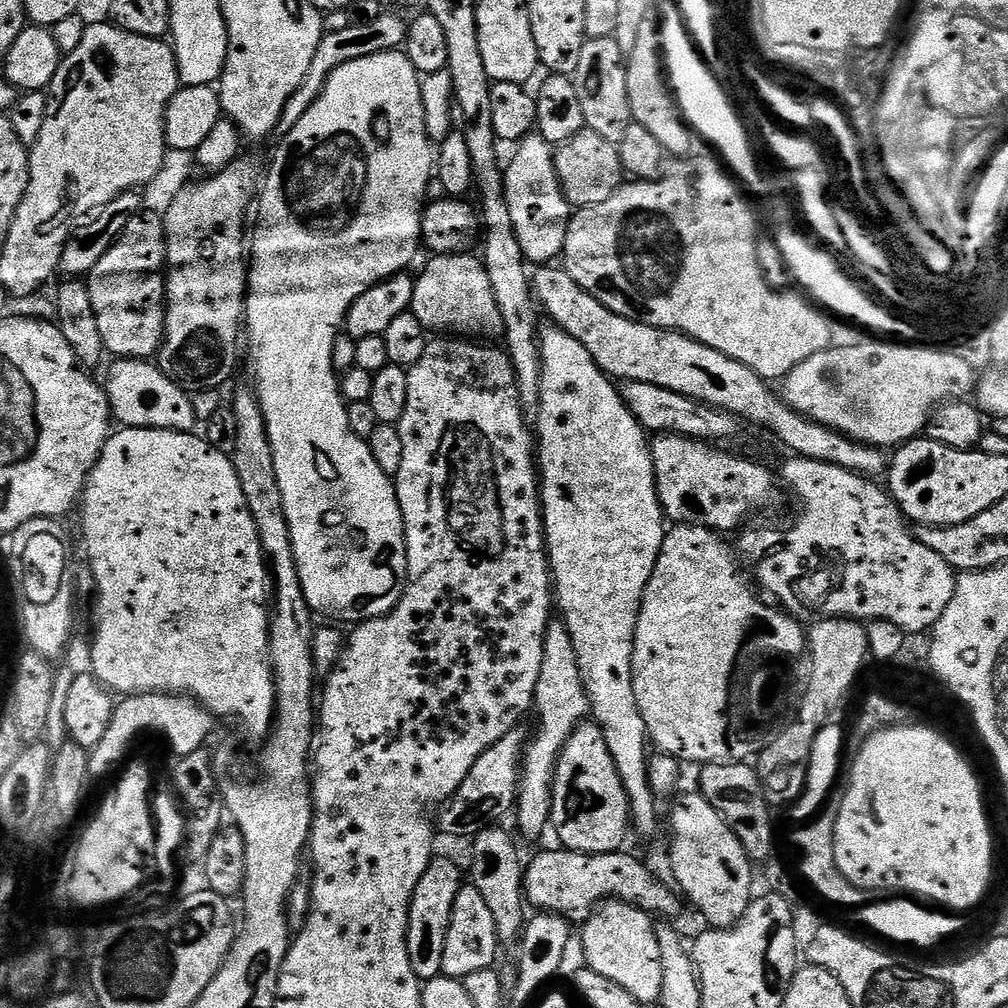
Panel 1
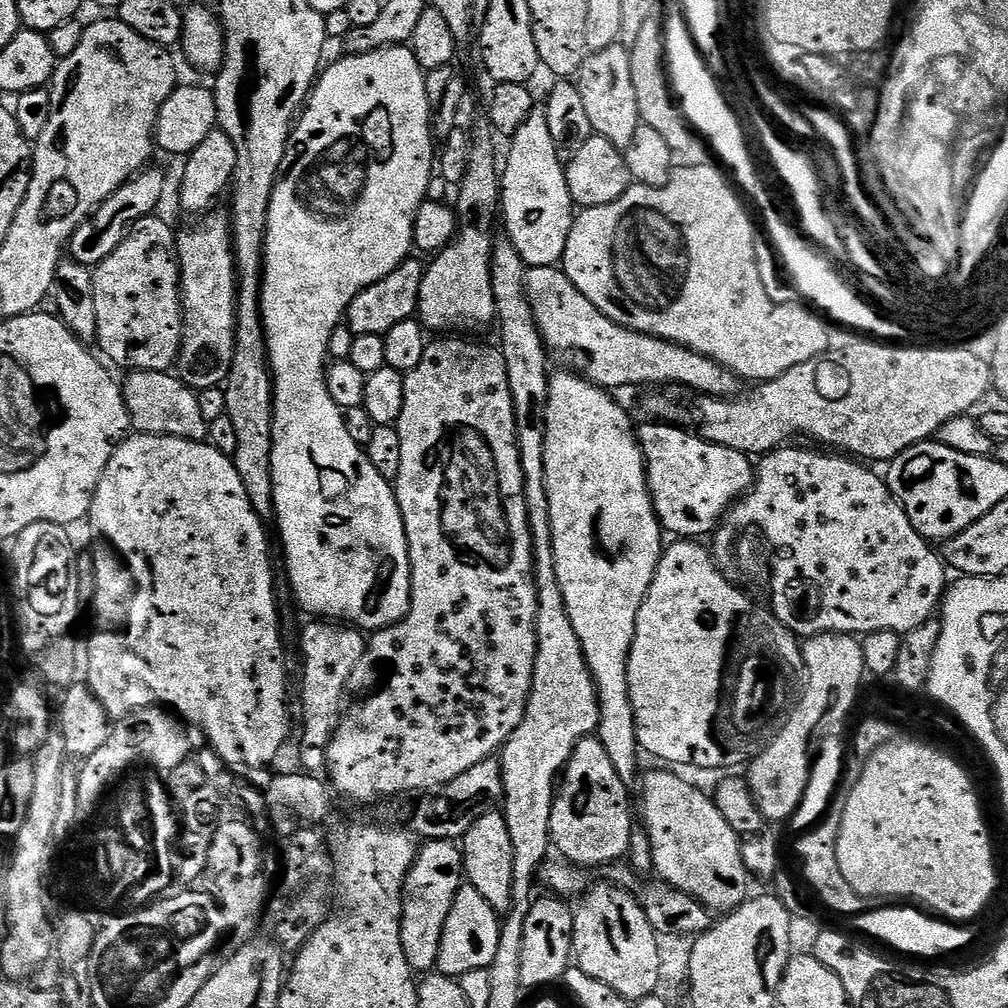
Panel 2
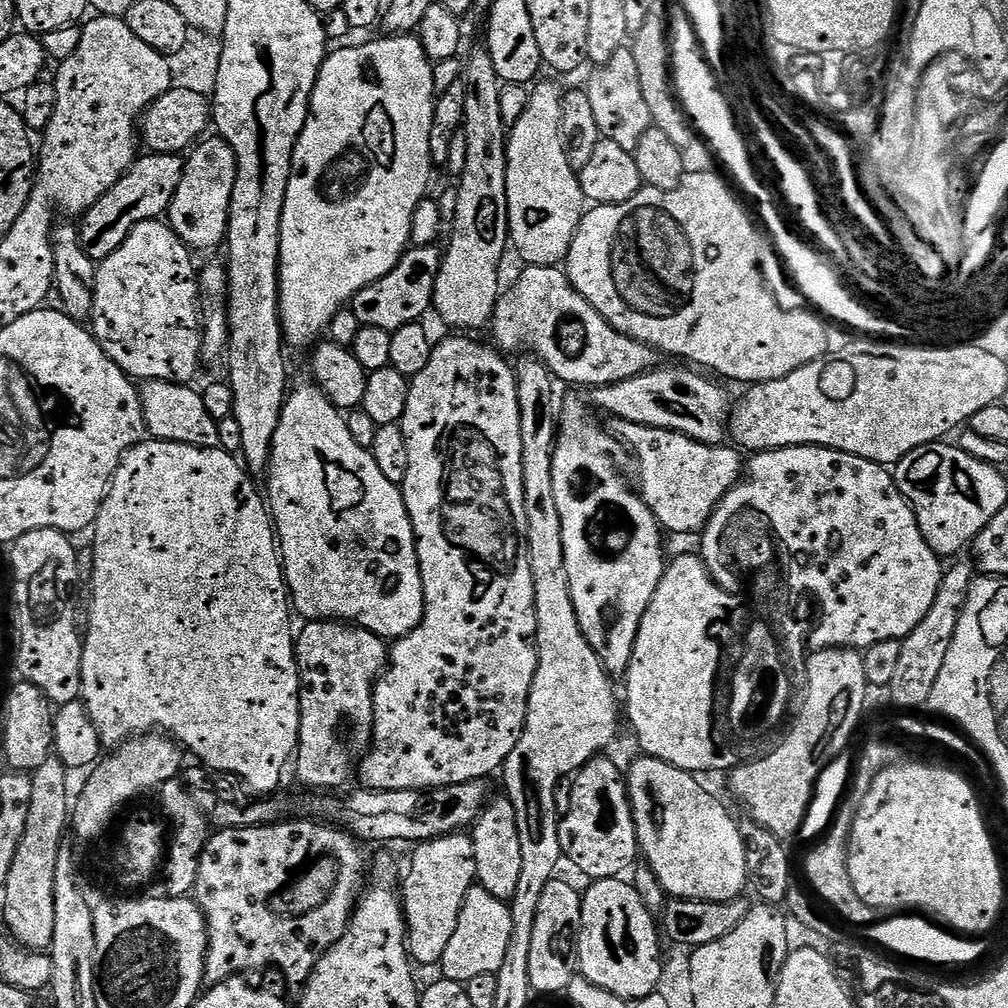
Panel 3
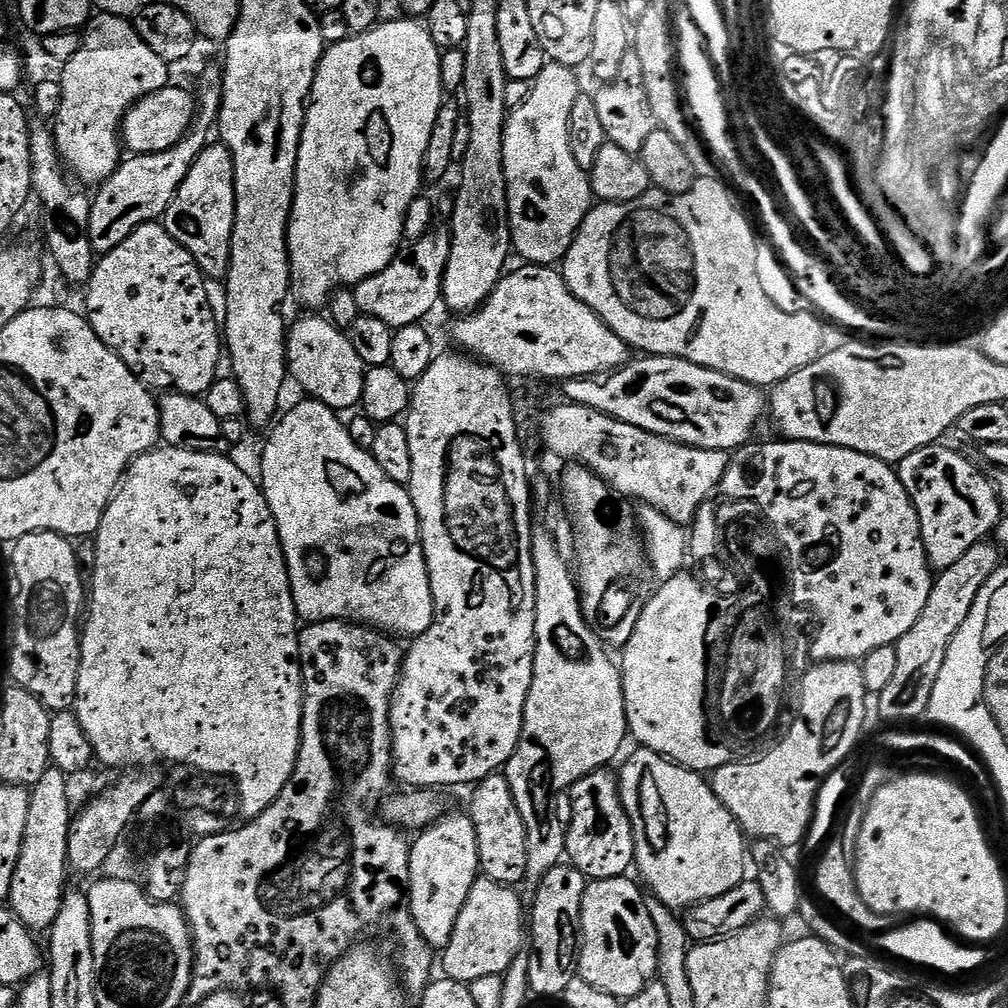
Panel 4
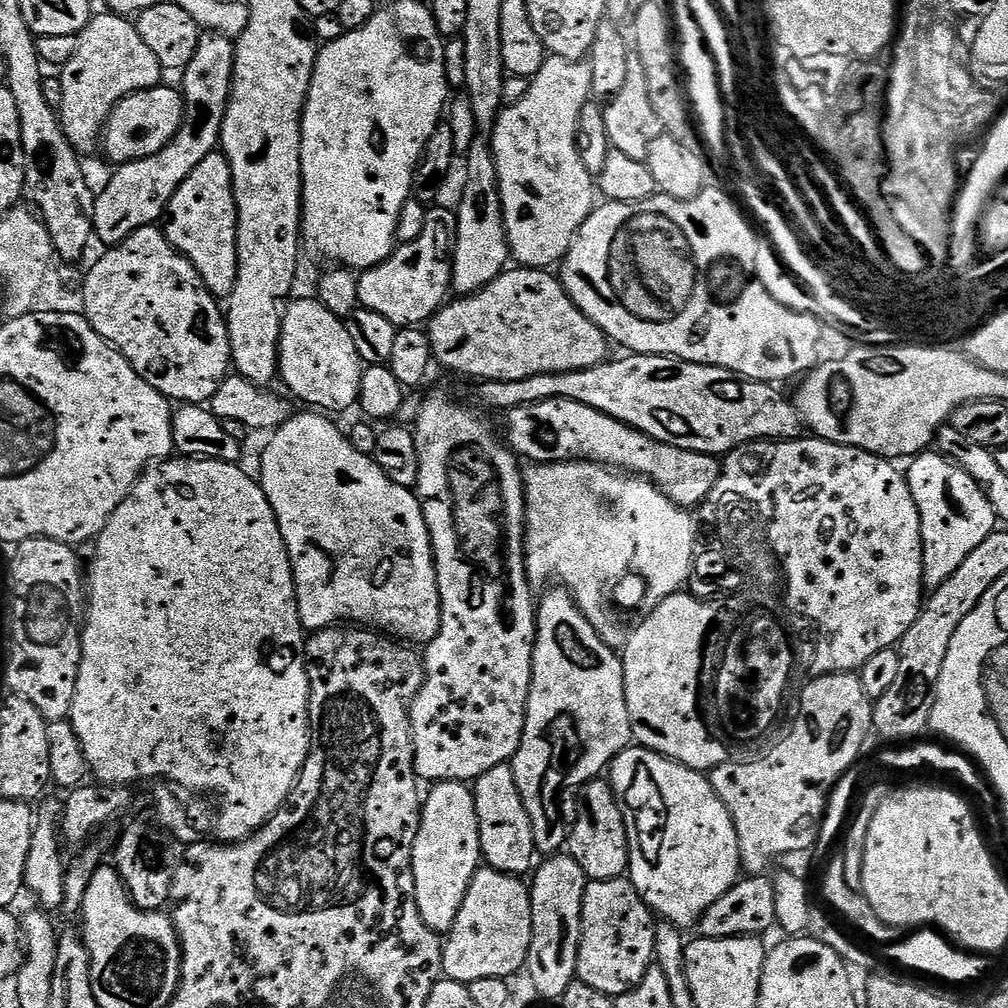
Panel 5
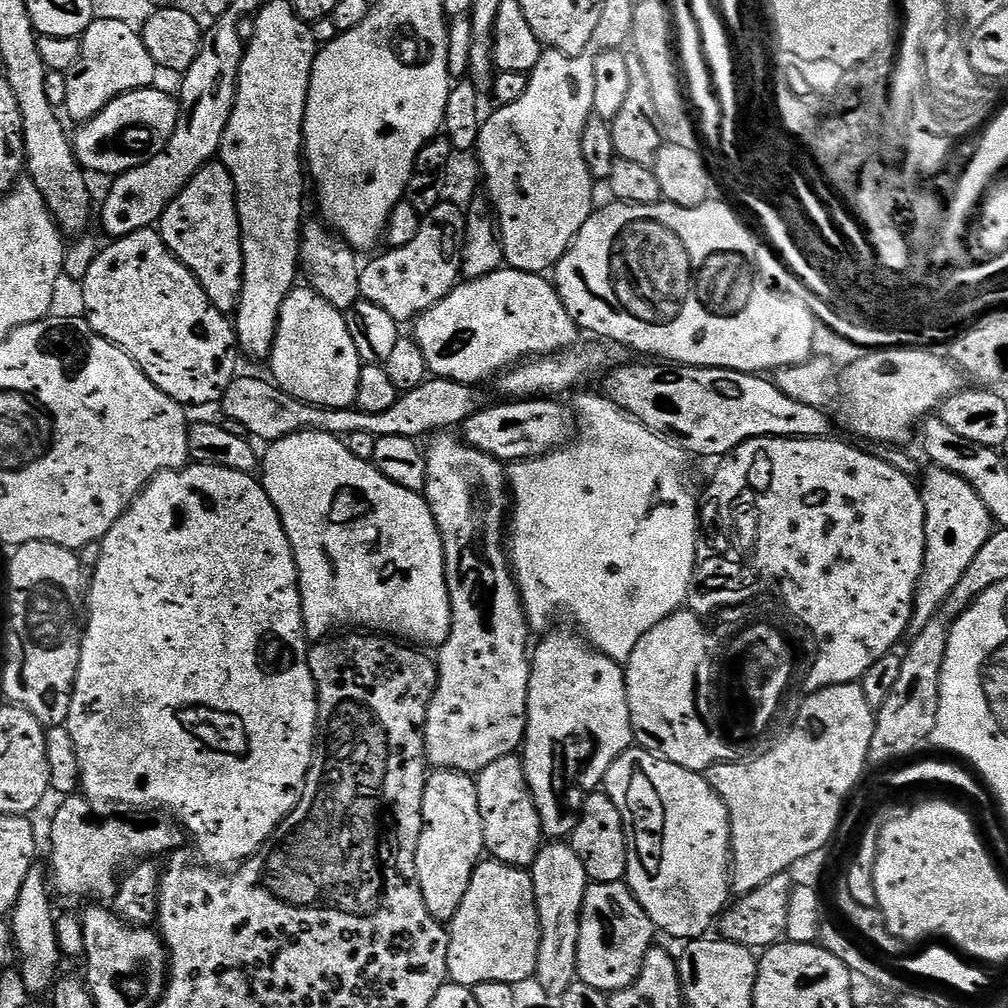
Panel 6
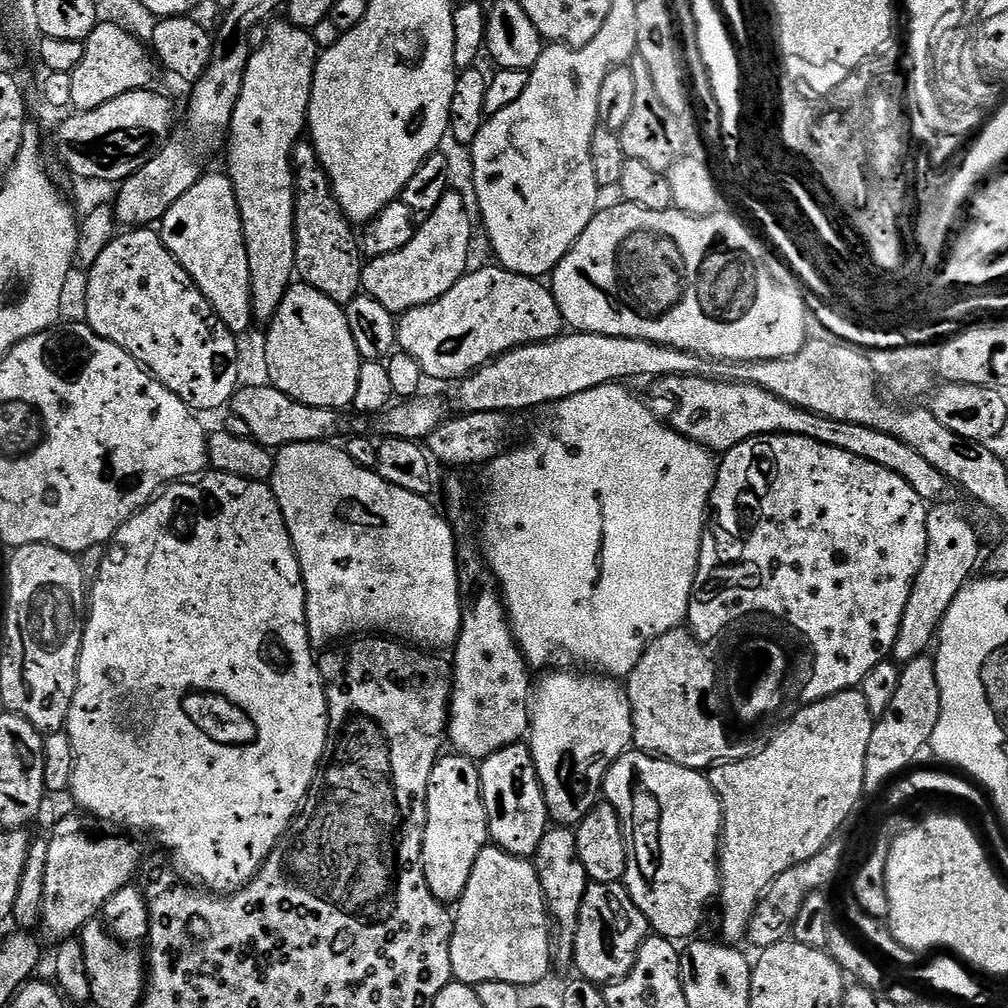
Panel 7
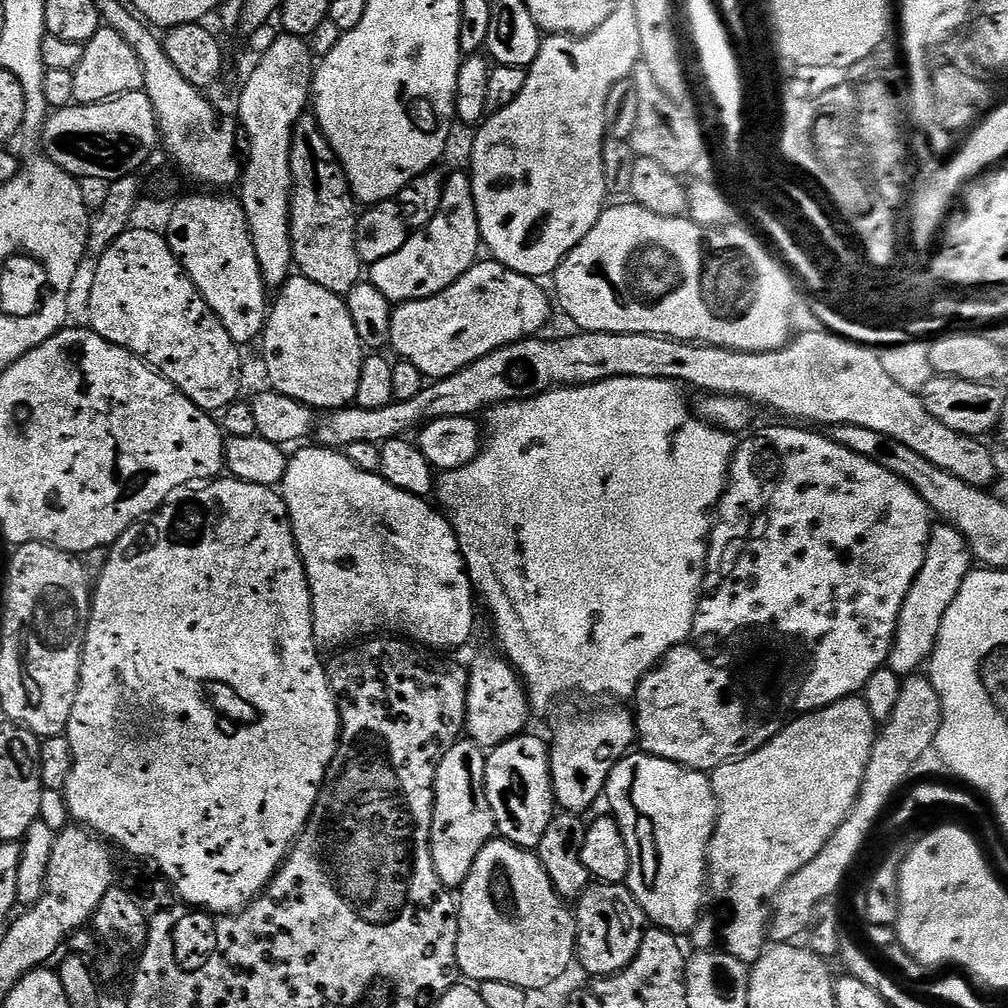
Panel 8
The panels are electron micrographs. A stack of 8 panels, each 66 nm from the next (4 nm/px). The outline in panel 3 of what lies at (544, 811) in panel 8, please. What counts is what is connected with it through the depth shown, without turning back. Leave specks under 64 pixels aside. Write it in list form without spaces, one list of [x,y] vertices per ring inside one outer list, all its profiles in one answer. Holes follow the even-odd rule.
[[[500,794],[497,800],[489,799],[470,828],[476,863],[476,879],[479,887],[493,892],[498,899],[507,901],[514,890],[518,890],[518,877],[522,874],[522,846],[518,843],[518,818],[514,818],[514,806],[507,795]]]

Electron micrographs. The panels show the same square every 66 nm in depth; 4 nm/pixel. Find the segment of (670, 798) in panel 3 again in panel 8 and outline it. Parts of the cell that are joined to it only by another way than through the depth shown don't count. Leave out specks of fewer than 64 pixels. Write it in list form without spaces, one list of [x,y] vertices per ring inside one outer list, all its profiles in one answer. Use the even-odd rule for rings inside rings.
[[[629,754],[620,759],[613,766],[612,772],[608,775],[608,787],[606,789],[606,801],[610,807],[611,815],[616,817],[616,821],[620,824],[622,834],[626,838],[626,850],[630,854],[630,870],[628,871],[628,879],[626,886],[632,892],[632,897],[638,902],[638,906],[644,911],[645,917],[655,927],[664,928],[673,934],[681,934],[680,932],[691,933],[696,925],[701,923],[702,915],[700,911],[704,908],[704,900],[706,904],[706,881],[708,878],[708,843],[712,837],[712,832],[716,829],[716,795],[712,789],[712,781],[703,771],[694,768],[684,768],[681,764],[675,764],[669,760],[663,760],[657,756],[649,756],[647,754]]]

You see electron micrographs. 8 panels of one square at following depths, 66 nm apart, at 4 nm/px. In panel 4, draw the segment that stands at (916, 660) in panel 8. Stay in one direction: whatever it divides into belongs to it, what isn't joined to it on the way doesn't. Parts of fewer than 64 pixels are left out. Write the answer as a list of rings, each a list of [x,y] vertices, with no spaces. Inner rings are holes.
[[[937,442],[922,450],[914,450],[898,465],[900,481],[918,514],[920,537],[928,555],[928,563],[933,569],[949,568],[966,554],[976,544],[985,543],[995,533],[997,524],[1002,519],[1000,496],[996,492],[995,483],[988,480],[963,456],[952,448],[943,448],[943,443]]]

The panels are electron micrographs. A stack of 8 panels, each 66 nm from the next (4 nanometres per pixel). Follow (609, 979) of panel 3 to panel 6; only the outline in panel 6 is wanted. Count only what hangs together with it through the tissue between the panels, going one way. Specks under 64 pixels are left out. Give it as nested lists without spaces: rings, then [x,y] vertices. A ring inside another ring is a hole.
[[[589,883],[580,915],[576,963],[578,979],[586,982],[586,986],[594,986],[609,994],[620,992],[638,978],[649,950],[654,947],[655,940],[652,939],[655,936],[658,936],[658,930],[627,883]]]

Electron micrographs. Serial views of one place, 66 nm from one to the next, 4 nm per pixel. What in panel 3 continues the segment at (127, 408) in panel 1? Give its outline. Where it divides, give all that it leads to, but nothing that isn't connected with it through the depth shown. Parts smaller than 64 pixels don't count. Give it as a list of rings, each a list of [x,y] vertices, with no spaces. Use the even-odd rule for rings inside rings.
[[[145,380],[139,385],[138,393],[149,437],[199,448],[220,447],[217,420],[206,414],[206,402],[197,389],[195,392],[188,384],[175,384],[169,380]]]

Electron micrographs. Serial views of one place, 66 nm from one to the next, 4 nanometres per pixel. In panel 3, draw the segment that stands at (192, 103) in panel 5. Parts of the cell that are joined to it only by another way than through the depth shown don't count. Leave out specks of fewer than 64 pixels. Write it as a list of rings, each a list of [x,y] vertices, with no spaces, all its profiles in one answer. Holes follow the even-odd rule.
[[[141,155],[128,172],[118,178],[118,182],[114,182],[106,194],[102,194],[100,201],[83,213],[78,229],[85,254],[95,262],[105,260],[111,252],[118,250],[118,246],[122,246],[134,226],[147,220],[161,219],[168,211],[168,204],[178,190],[183,173],[184,160],[179,155]]]

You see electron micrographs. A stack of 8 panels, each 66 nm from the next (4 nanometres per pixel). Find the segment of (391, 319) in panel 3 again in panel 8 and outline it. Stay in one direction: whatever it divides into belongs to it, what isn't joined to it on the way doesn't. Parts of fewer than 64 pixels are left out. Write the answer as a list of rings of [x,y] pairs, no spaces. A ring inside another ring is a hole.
[[[456,170],[452,173],[454,173],[453,176],[449,175],[444,181],[444,197],[442,198],[442,209],[444,210],[441,210],[426,227],[415,229],[402,246],[402,250],[397,250],[395,254],[390,254],[390,258],[382,258],[382,262],[374,262],[370,266],[371,284],[378,290],[382,290],[382,294],[386,294],[386,298],[391,300],[393,305],[409,304],[415,300],[437,296],[439,292],[449,288],[459,276],[470,271],[481,255],[479,254],[482,252],[480,223],[476,217],[471,175],[464,170]]]

